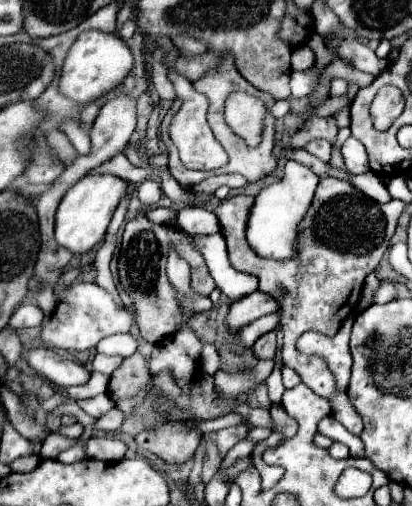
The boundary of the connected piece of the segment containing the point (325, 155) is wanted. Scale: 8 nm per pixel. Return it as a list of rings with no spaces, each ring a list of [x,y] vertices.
[[[312,139],[312,141],[306,145],[306,151],[328,163],[328,161],[330,161],[330,147],[332,147],[332,145],[330,145],[330,141],[326,141],[326,139]]]

